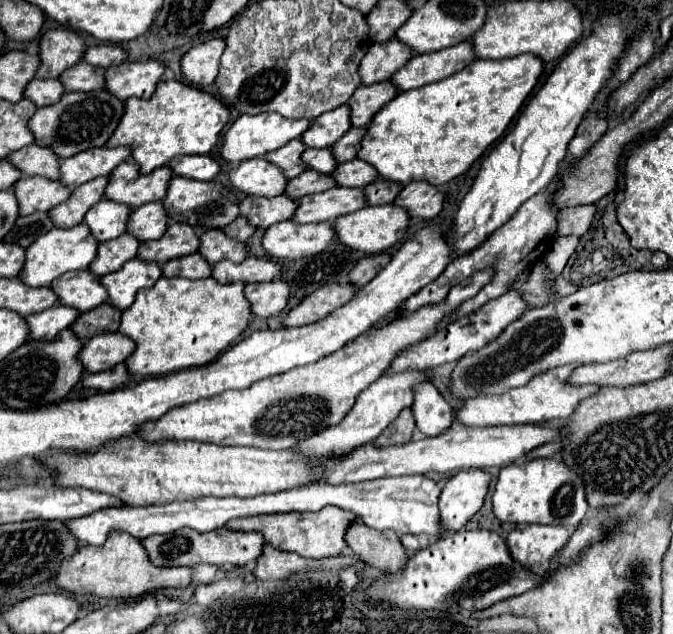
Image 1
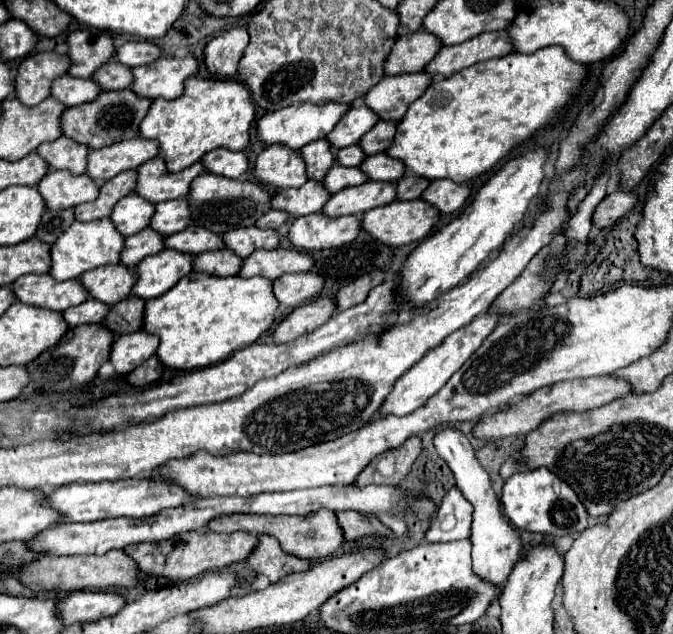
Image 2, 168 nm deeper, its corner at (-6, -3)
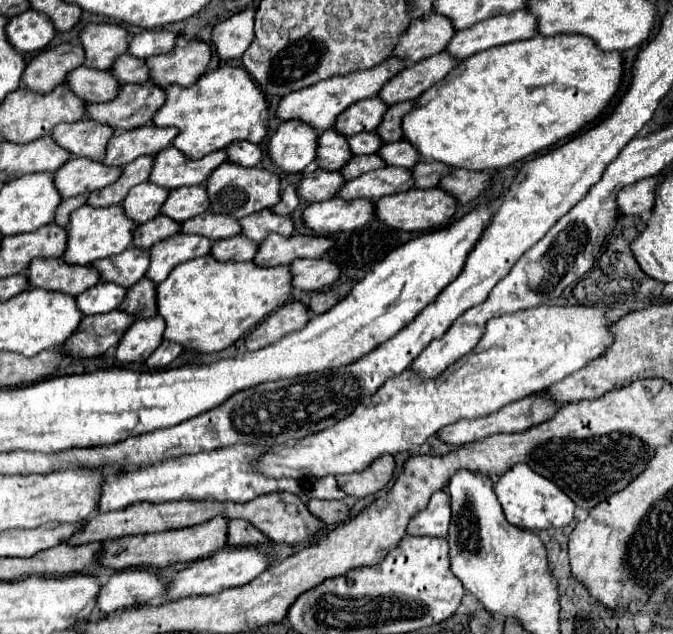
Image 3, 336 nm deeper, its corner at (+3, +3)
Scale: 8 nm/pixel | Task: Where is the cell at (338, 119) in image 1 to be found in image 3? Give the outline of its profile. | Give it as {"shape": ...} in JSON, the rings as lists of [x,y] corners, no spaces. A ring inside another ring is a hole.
{"shape":[[[369,97],[369,99],[357,101],[337,117],[335,129],[345,137],[351,137],[351,135],[357,135],[363,131],[375,131],[375,127],[383,119],[385,111],[387,111],[387,107],[383,105],[383,101],[379,97]]]}

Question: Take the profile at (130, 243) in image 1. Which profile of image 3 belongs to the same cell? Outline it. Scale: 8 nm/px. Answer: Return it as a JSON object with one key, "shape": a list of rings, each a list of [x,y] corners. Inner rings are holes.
{"shape":[[[153,217],[151,221],[139,225],[133,233],[133,245],[141,247],[141,249],[149,249],[151,245],[155,245],[161,239],[167,239],[171,235],[179,233],[179,223],[171,221],[169,217]]]}

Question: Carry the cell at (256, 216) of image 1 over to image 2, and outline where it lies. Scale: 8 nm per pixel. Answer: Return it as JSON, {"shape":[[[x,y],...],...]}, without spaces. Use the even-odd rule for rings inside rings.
{"shape":[[[306,181],[298,189],[282,189],[272,197],[272,207],[282,209],[294,217],[310,215],[314,211],[322,211],[324,201],[330,199],[322,181]],[[296,209],[314,209],[314,211],[296,211]]]}

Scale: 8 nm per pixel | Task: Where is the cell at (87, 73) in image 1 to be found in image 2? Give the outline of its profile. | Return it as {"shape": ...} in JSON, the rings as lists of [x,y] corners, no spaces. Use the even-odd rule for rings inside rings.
{"shape":[[[106,63],[102,65],[94,77],[94,81],[98,81],[102,85],[104,91],[116,91],[116,89],[128,89],[132,85],[132,69],[124,67],[122,63]]]}

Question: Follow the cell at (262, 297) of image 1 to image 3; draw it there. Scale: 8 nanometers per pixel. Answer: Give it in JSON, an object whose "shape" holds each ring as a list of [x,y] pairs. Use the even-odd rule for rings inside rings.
{"shape":[[[295,259],[291,265],[291,287],[315,291],[331,285],[339,277],[339,267],[325,259]]]}

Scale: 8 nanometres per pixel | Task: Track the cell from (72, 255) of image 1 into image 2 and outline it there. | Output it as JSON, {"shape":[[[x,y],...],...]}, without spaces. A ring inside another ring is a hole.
{"shape":[[[110,217],[98,219],[98,221],[74,221],[68,231],[64,231],[56,243],[52,245],[52,269],[50,275],[56,281],[68,281],[68,279],[78,279],[84,271],[96,269],[100,265],[108,263],[118,263],[120,253],[124,249],[124,237],[116,231],[114,223]]]}

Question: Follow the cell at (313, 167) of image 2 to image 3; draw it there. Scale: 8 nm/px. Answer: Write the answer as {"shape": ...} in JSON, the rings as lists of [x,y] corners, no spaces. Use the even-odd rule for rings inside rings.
{"shape":[[[327,129],[319,135],[315,161],[321,169],[337,171],[347,159],[351,159],[351,151],[347,149],[347,139],[343,135],[339,135],[335,129]]]}

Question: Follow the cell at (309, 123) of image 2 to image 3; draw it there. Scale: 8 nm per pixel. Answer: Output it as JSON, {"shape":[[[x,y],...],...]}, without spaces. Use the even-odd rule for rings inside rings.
{"shape":[[[391,57],[383,65],[377,65],[375,69],[367,69],[367,73],[353,73],[351,77],[333,77],[331,81],[319,81],[319,85],[309,85],[307,89],[301,89],[301,91],[295,91],[295,93],[289,93],[287,97],[283,97],[277,105],[275,115],[279,121],[297,119],[297,121],[311,125],[317,131],[325,131],[335,125],[335,119],[341,111],[345,111],[349,105],[353,105],[359,99],[377,95],[379,89],[391,79],[391,75],[395,75],[403,67],[405,67],[405,61]]]}

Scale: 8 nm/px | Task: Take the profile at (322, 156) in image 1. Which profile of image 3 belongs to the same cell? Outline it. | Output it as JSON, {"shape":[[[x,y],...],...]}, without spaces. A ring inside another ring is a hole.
{"shape":[[[373,131],[349,137],[349,147],[351,147],[353,155],[371,155],[371,153],[377,153],[379,145],[383,145],[383,143],[379,141],[379,135],[373,133]]]}

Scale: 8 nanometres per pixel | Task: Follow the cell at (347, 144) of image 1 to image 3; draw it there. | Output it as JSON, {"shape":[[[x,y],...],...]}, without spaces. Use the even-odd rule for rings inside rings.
{"shape":[[[405,101],[405,103],[397,103],[393,107],[387,109],[387,113],[383,115],[383,121],[379,123],[379,127],[375,129],[375,133],[381,137],[381,141],[391,143],[391,141],[399,141],[401,139],[401,129],[399,123],[403,119],[403,115],[411,109],[415,101]]]}

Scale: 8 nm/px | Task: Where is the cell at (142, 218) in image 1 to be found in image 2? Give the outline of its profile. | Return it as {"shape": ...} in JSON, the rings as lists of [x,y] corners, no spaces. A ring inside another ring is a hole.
{"shape":[[[176,199],[176,201],[168,201],[168,203],[158,203],[156,205],[156,213],[150,221],[150,227],[162,235],[172,235],[178,231],[184,231],[190,225],[190,207],[188,207],[188,199]]]}

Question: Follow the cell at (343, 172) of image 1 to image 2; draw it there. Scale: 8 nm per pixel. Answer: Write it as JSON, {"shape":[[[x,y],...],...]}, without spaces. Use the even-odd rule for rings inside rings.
{"shape":[[[378,153],[378,155],[370,155],[364,159],[364,163],[360,165],[360,169],[376,181],[390,181],[396,183],[398,179],[402,179],[404,171],[404,163],[400,163],[398,159],[392,159],[386,153]]]}

